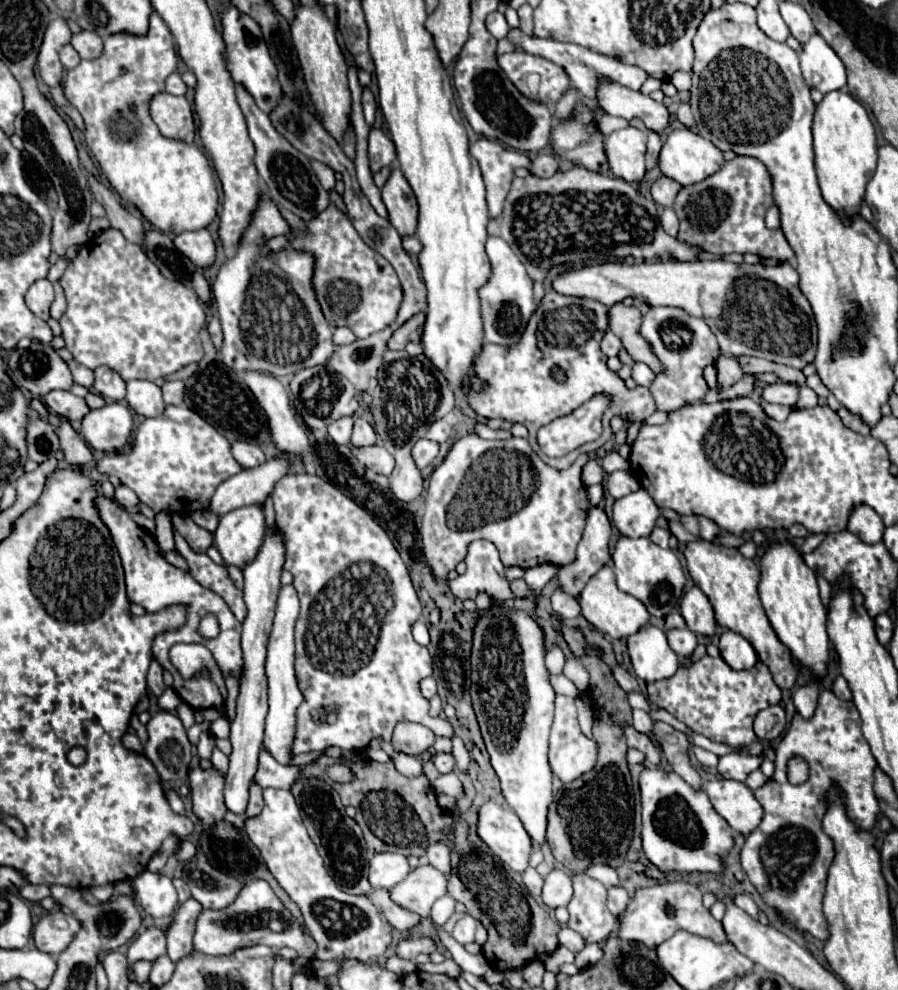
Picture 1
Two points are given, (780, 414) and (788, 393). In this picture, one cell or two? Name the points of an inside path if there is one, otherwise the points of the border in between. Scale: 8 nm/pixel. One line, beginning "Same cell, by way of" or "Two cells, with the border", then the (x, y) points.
Two cells, with the border (761, 401), (783, 404), (792, 408)

